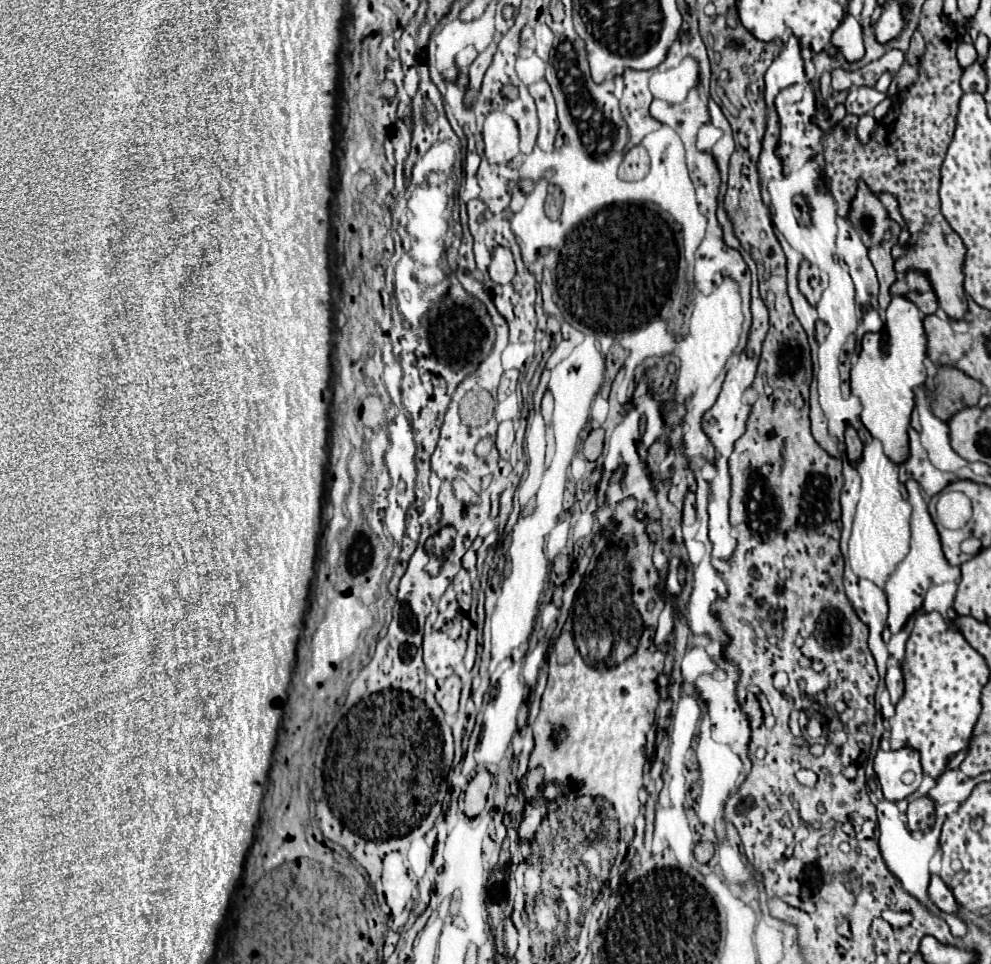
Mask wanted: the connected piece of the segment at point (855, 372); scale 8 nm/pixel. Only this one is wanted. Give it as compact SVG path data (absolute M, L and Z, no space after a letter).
M892 296L886 310L886 326L878 334L866 334L858 362L850 370L852 394L860 398L862 422L884 446L890 462L906 458L908 426L914 408L914 388L926 382L926 334L920 310L904 296Z

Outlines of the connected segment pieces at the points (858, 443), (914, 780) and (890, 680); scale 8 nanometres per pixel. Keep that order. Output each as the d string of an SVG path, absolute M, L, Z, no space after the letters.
M852 426L846 428L846 454L848 454L848 460L850 462L856 462L860 456L862 456L862 440L858 438L856 430Z
M914 748L878 750L874 771L886 800L898 802L916 792L923 780L920 754Z
M888 666L886 688L890 692L892 704L896 704L902 698L902 694L904 694L904 678L902 678L902 670L898 666Z

